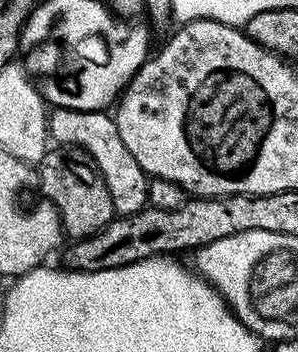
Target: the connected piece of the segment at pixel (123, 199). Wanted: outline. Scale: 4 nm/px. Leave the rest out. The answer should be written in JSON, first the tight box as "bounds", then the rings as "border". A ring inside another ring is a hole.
{"bounds":[48,108,151,217],"border":[[[55,108],[48,117],[48,129],[59,146],[86,149],[88,155],[96,163],[100,175],[104,175],[104,183],[108,183],[108,191],[112,195],[112,203],[117,216],[131,217],[136,211],[147,208],[148,187],[151,178],[136,163],[132,151],[124,147],[124,139],[120,139],[120,131],[116,127],[113,116],[109,112],[85,113],[75,109]]]}

